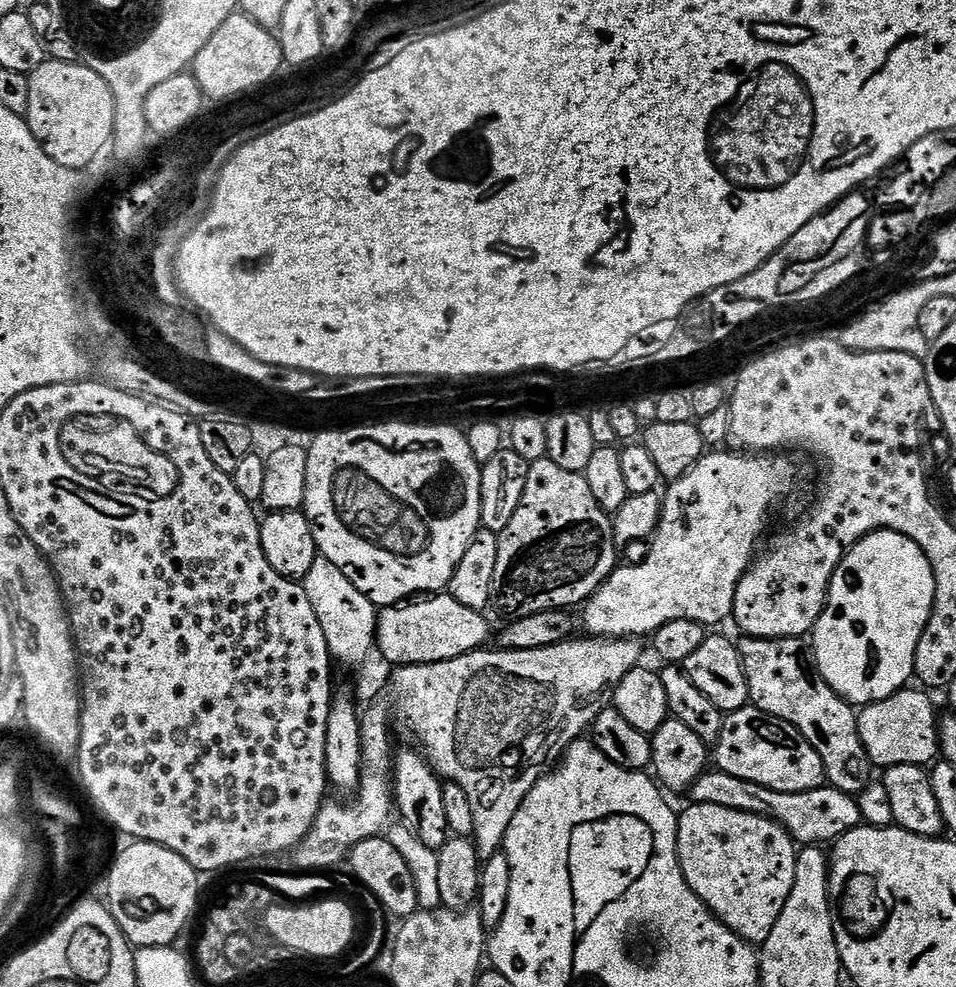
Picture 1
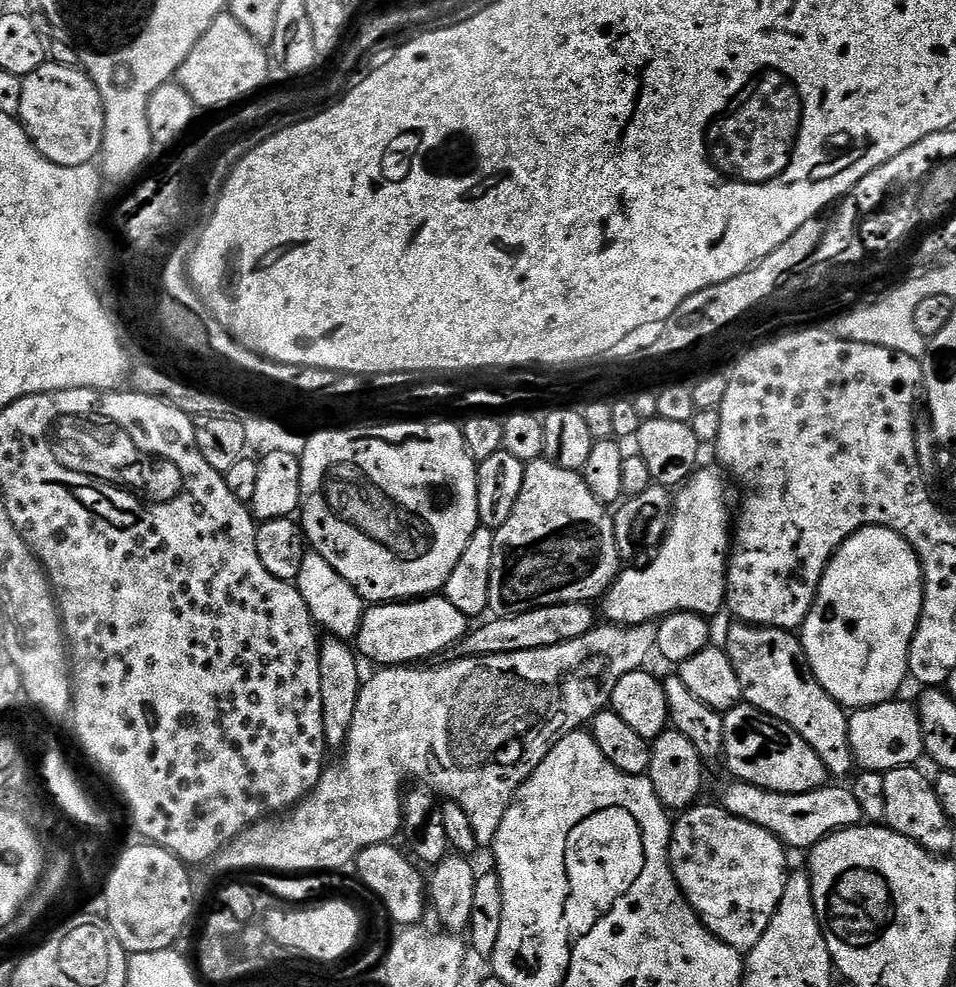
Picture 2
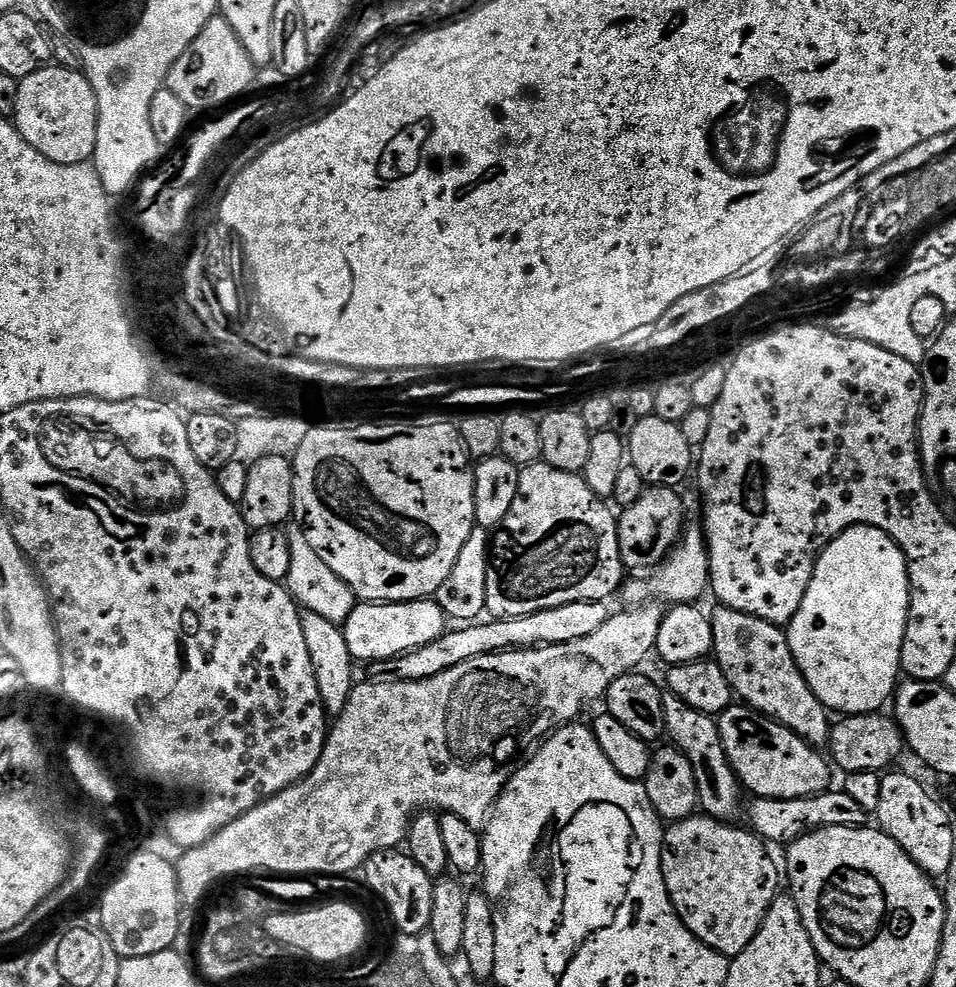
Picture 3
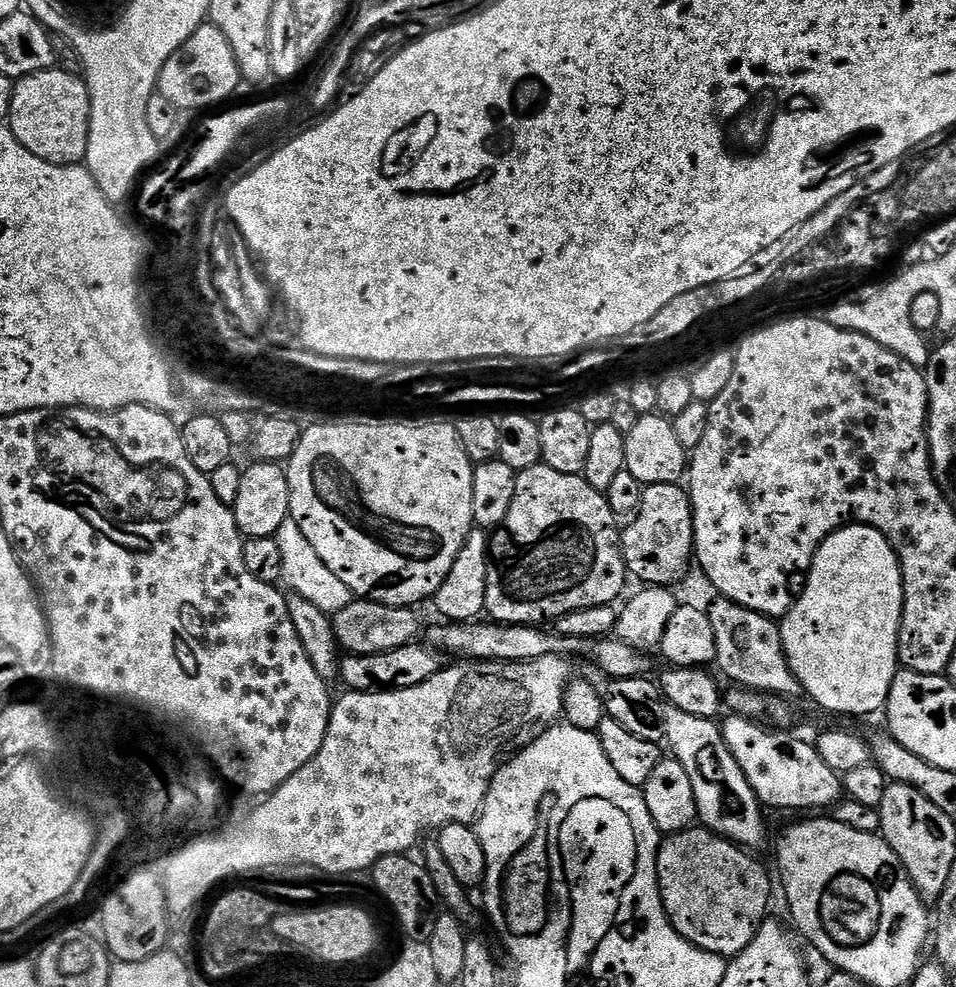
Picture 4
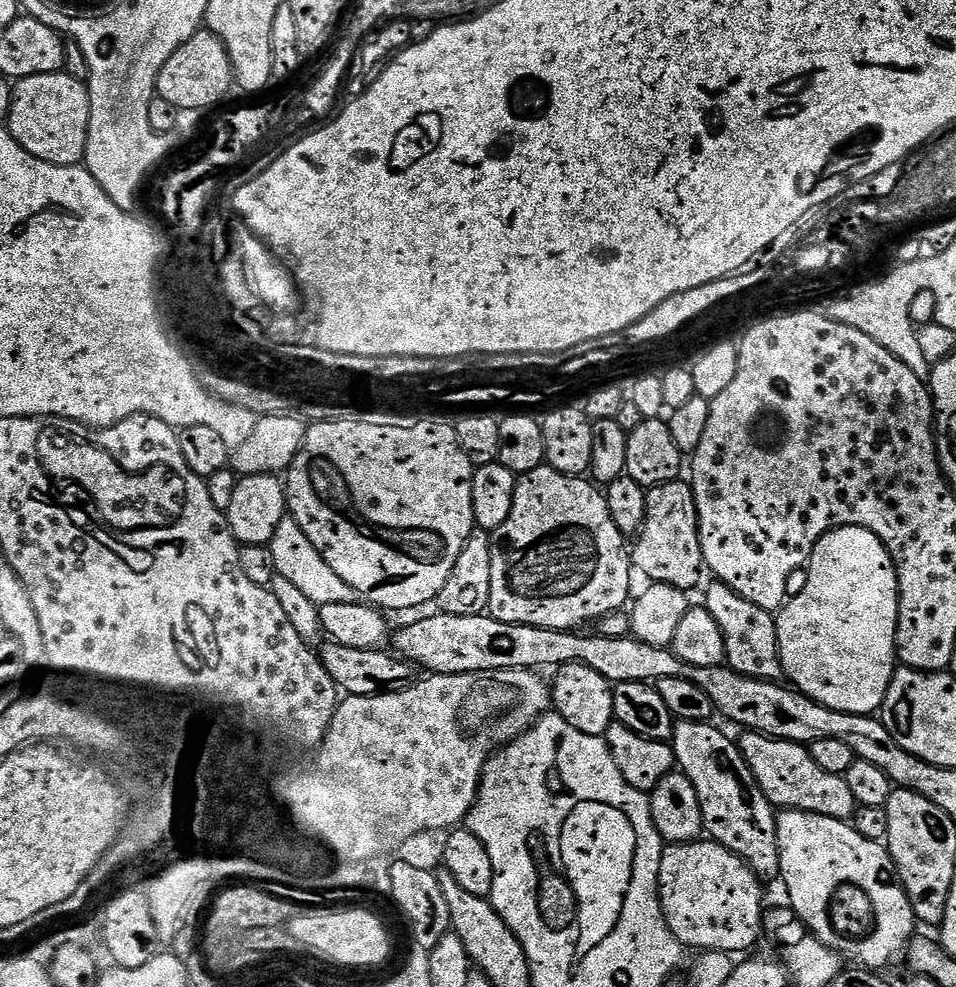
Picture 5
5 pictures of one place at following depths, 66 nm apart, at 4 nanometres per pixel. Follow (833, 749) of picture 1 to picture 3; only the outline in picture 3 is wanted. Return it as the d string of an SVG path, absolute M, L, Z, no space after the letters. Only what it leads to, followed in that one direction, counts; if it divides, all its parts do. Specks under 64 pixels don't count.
M717 607L717 612L711 613L712 622L712 652L717 666L726 674L726 682L730 682L733 693L747 707L755 708L763 716L769 716L777 724L786 726L794 734L798 734L813 746L827 745L830 740L829 709L810 690L806 678L800 672L798 662L790 650L787 631L779 624L771 624L762 618L754 618L754 614L742 614L733 608Z

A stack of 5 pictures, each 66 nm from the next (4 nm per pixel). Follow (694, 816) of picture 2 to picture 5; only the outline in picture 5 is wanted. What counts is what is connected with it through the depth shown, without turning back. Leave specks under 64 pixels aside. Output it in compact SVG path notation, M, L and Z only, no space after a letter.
M701 838L667 845L660 862L664 921L685 949L737 954L755 946L764 920L764 892L760 877L752 873L745 860L715 840Z

